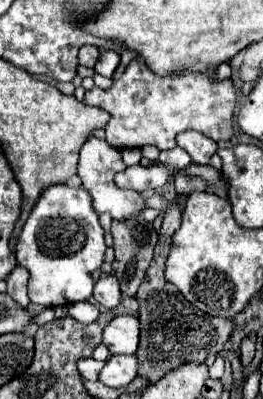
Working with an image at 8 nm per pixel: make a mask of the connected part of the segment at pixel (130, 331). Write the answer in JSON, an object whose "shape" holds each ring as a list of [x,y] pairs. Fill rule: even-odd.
{"shape":[[[129,314],[115,316],[103,330],[103,344],[111,354],[135,354],[139,346],[139,320]]]}

